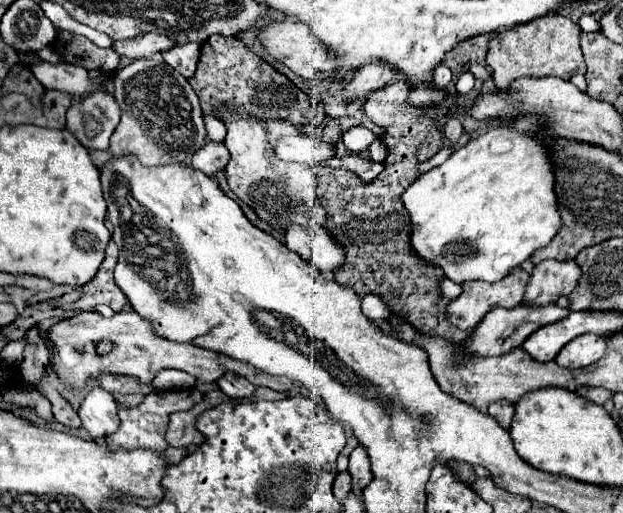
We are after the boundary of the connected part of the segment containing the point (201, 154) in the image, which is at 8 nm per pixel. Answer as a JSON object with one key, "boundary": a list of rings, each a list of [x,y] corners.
{"boundary":[[[206,141],[206,145],[202,149],[198,149],[198,153],[194,153],[190,167],[196,171],[206,173],[208,177],[214,177],[218,171],[224,171],[228,165],[228,153],[224,149],[224,143],[212,143]]]}

